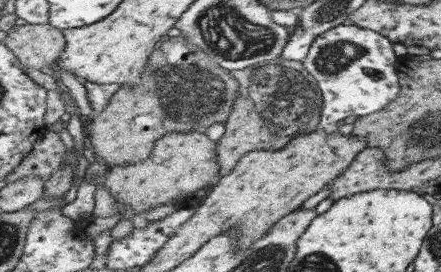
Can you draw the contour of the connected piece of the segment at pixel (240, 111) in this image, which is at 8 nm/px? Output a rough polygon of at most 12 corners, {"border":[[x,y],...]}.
{"border":[[303,62],[232,71],[240,96],[218,140],[220,172],[322,129]]}

